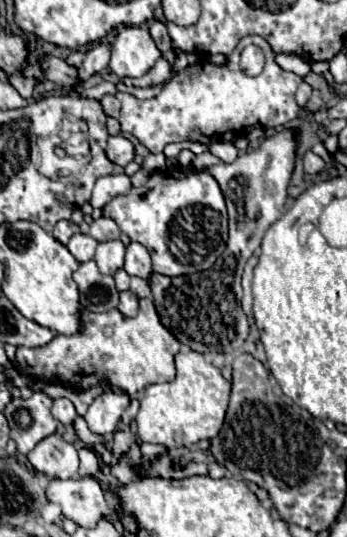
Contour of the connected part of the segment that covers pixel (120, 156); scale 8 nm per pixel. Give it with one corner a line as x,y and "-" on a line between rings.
115,135
115,137
109,137
109,143
107,143
107,149
105,149
107,157
115,163
115,165
121,165
125,167
129,161
133,161
135,157
135,151
133,151
133,145
129,139
125,139
123,135

